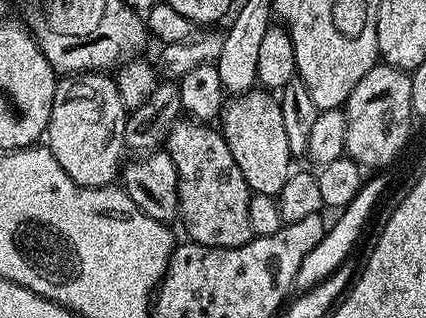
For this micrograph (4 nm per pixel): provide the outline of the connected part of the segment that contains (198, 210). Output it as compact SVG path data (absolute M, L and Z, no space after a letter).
M182 118L171 123L166 134L164 151L176 162L178 171L178 210L181 223L186 223L186 232L195 244L203 244L208 248L235 248L244 246L252 238L249 228L249 202L251 190L248 182L244 182L244 174L240 174L240 166L236 166L236 158L232 158L232 150L228 150L228 142L217 127L207 126L193 118Z

